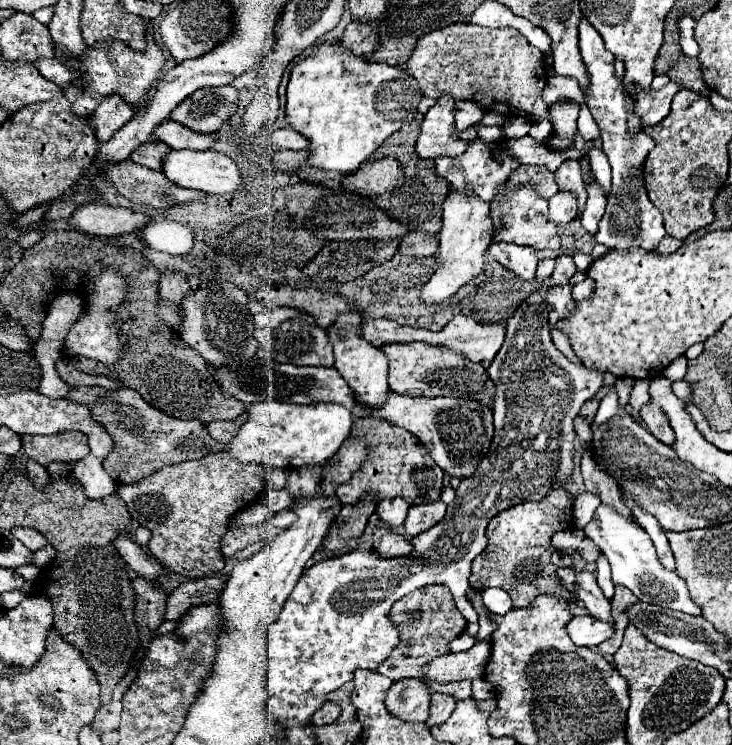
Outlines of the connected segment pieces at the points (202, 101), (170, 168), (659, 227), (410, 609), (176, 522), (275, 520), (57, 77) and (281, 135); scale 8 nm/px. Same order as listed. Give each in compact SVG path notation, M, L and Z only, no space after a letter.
M234 86L200 88L176 106L172 120L202 134L216 132L236 112L236 104L238 90Z
M172 150L164 160L164 174L170 182L182 188L204 190L206 194L228 194L236 192L244 182L238 164L216 150Z
M584 18L580 20L580 54L590 74L586 106L590 108L602 132L602 150L612 166L612 192L606 212L600 220L600 230L594 238L598 244L610 248L642 246L648 250L656 250L660 240L666 236L666 230L662 224L662 214L648 200L642 182L642 162L646 154L654 148L654 140L642 132L640 120L636 120L634 116L634 104L628 104L628 96L624 96L622 84L618 82L618 78L614 78L614 56L604 48L604 40L596 32L596 28Z
M424 586L418 592L432 592L432 606L430 596L426 596L424 600L406 596L398 600L390 610L390 620L400 628L400 644L392 650L388 660L378 666L378 672L392 680L420 678L420 668L428 664L428 660L448 654L448 640L460 636L466 630L466 620L454 606L452 594L446 586Z
M216 452L202 460L166 466L136 484L118 486L118 494L132 518L152 532L148 542L152 556L172 572L194 580L224 568L220 540L226 534L228 516L260 500L264 488L264 468L240 464L232 456L224 456L224 452Z
M282 510L282 512L278 512L278 514L274 514L272 516L272 524L274 526L278 526L278 528L290 528L294 522L298 520L298 516L296 516L296 512L292 512L292 510Z
M40 58L40 60L36 62L36 68L40 70L40 74L42 74L44 78L56 82L56 85L60 89L64 88L66 82L70 80L70 70L68 70L64 64L60 64L58 60L54 60L54 58L50 58L50 60Z
M280 128L272 132L272 142L280 150L306 150L308 148L308 140L304 140L304 136L300 136L298 132L292 132L292 128Z

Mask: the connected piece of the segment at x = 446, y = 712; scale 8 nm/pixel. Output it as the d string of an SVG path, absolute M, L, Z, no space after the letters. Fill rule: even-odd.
M434 692L432 694L432 700L430 700L430 716L426 720L426 726L428 728L434 728L434 726L444 724L444 720L450 718L454 706L456 706L456 700L452 696Z

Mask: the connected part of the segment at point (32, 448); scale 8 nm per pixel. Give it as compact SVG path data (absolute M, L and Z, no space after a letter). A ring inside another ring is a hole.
M64 432L52 436L22 436L22 452L26 458L48 468L50 462L80 462L90 454L90 448L84 434Z

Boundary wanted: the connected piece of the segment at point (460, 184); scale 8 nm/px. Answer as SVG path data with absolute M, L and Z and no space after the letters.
M474 140L474 142L470 142L470 148L462 156L438 158L436 160L436 176L442 180L448 180L456 192L464 192L464 194L472 192L476 198L490 204L492 198L496 196L496 192L500 190L500 186L506 182L508 172L512 172L518 166L518 162L506 154L502 142L504 140L484 144L480 140Z

